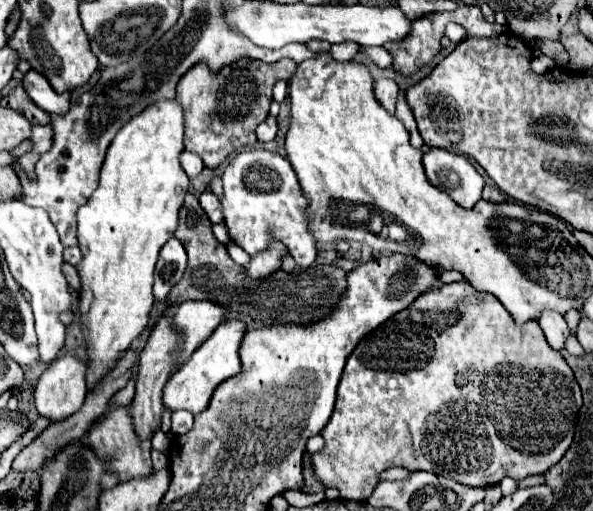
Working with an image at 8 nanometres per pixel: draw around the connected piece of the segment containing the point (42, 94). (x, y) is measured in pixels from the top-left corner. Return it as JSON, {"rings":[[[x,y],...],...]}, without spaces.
{"rings":[[[28,71],[24,75],[24,91],[28,93],[28,97],[46,113],[66,113],[70,107],[70,95],[58,95],[56,91],[52,91],[50,83],[46,81],[46,77],[42,77],[36,71]]]}

